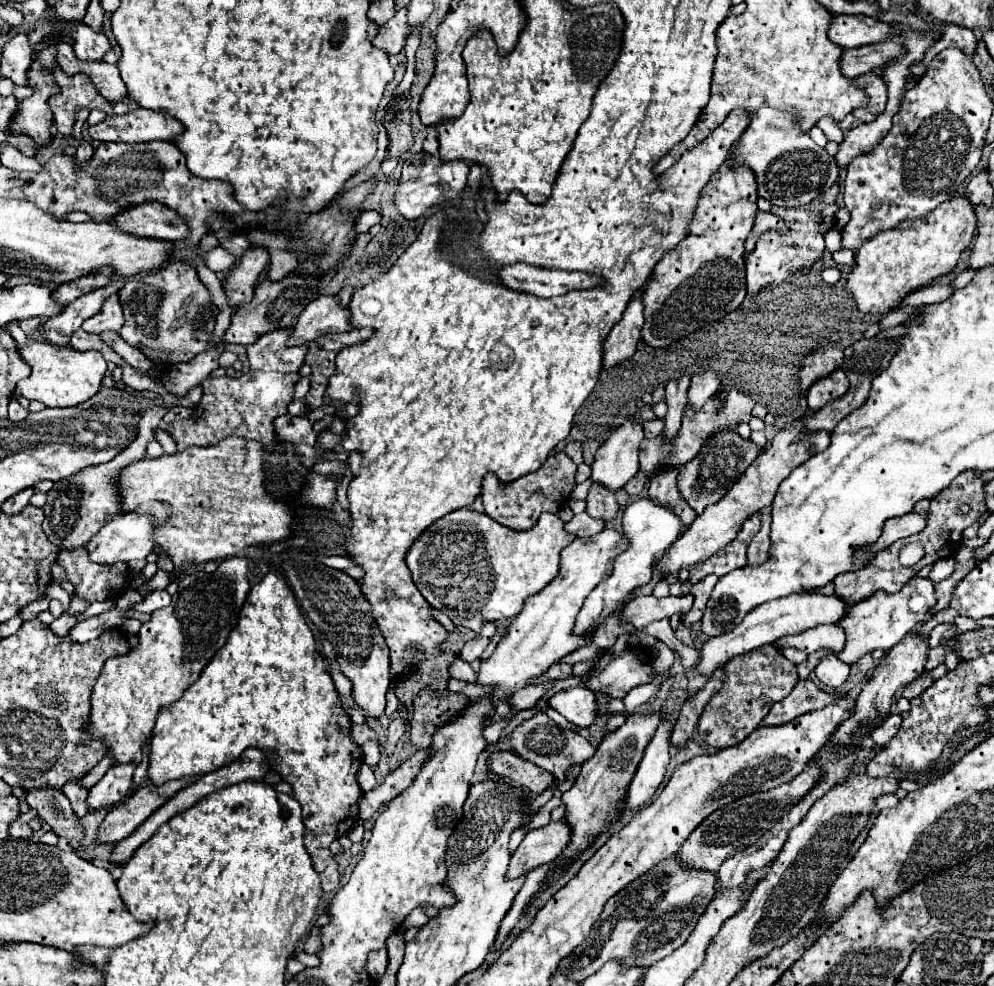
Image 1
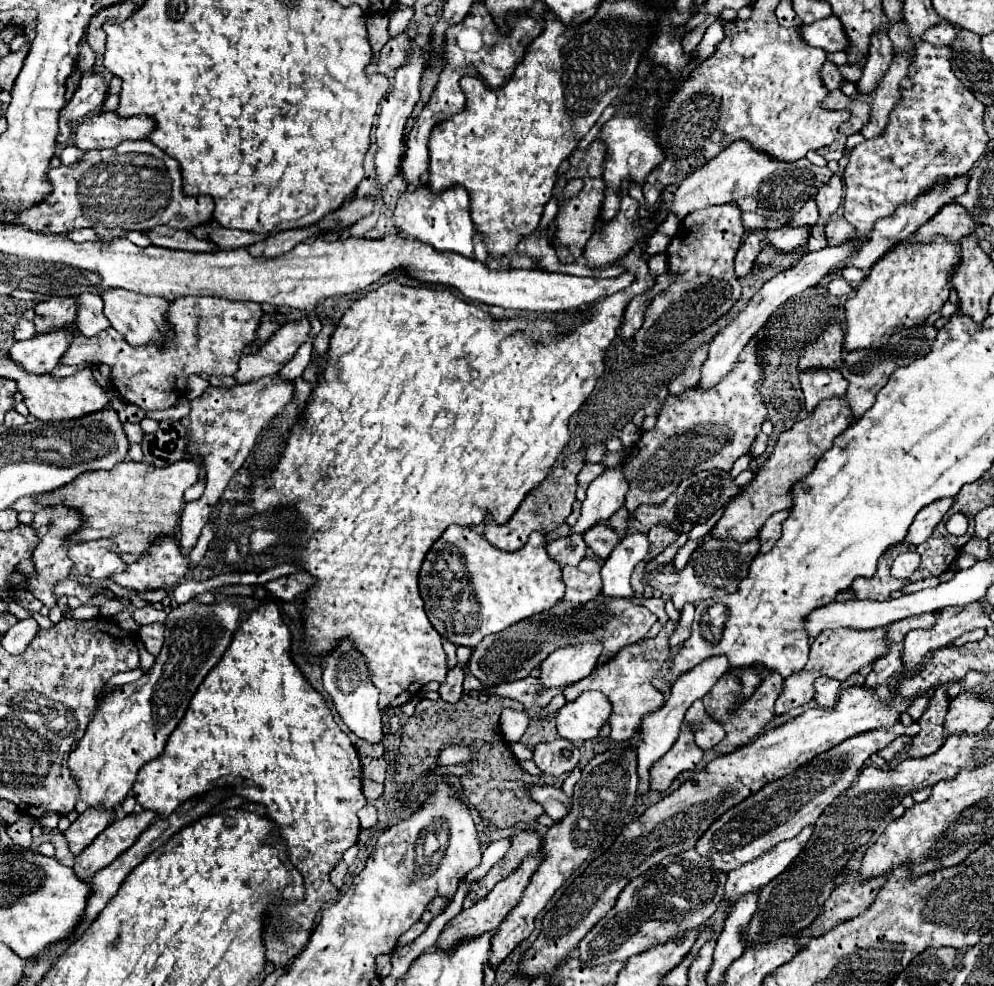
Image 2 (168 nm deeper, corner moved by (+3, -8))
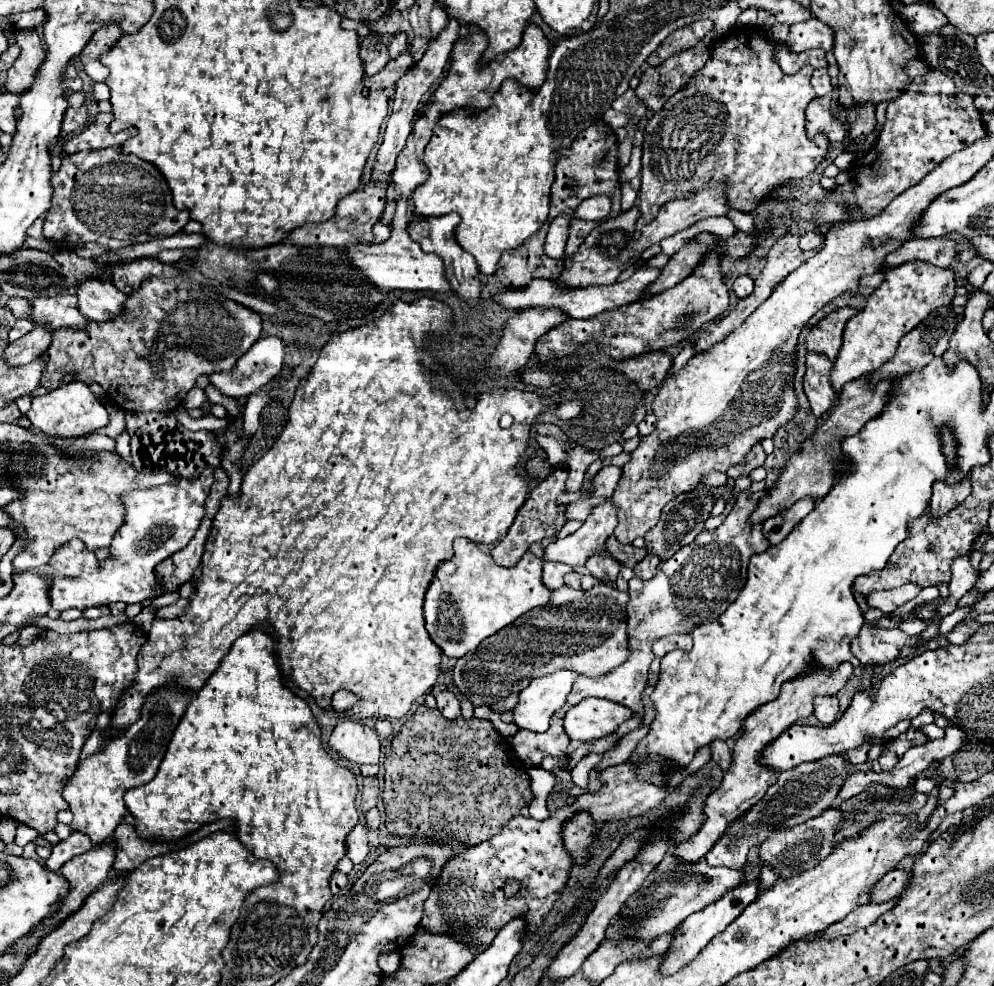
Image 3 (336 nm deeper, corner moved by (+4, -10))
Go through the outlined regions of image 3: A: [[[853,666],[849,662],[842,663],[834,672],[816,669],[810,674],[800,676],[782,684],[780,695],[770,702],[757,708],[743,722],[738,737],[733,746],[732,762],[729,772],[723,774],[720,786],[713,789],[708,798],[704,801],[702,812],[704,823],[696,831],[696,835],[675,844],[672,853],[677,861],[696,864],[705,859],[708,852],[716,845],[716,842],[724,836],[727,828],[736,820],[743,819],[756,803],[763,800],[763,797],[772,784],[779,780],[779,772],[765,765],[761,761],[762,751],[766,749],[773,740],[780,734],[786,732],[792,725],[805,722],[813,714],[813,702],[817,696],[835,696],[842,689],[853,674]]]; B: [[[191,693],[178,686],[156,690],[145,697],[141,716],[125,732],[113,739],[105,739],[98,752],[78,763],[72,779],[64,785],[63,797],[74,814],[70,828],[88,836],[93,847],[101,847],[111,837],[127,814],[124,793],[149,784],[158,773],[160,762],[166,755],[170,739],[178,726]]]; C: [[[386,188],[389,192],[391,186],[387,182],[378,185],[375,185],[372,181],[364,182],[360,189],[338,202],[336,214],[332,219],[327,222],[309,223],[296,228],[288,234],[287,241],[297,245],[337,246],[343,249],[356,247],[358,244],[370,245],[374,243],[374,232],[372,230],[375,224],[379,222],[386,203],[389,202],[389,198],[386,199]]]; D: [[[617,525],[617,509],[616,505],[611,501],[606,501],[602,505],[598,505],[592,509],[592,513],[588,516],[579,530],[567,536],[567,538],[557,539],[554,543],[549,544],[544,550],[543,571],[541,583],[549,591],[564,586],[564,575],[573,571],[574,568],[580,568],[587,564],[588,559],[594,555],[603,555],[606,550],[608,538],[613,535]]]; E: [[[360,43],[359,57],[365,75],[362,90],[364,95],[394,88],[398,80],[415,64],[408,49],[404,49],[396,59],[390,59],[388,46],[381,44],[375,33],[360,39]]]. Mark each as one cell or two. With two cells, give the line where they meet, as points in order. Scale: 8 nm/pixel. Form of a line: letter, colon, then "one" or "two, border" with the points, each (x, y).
A: one
B: one
C: one
D: two, border (543, 561), (560, 562), (573, 568)
E: two, border (391, 59), (376, 73), (365, 77)

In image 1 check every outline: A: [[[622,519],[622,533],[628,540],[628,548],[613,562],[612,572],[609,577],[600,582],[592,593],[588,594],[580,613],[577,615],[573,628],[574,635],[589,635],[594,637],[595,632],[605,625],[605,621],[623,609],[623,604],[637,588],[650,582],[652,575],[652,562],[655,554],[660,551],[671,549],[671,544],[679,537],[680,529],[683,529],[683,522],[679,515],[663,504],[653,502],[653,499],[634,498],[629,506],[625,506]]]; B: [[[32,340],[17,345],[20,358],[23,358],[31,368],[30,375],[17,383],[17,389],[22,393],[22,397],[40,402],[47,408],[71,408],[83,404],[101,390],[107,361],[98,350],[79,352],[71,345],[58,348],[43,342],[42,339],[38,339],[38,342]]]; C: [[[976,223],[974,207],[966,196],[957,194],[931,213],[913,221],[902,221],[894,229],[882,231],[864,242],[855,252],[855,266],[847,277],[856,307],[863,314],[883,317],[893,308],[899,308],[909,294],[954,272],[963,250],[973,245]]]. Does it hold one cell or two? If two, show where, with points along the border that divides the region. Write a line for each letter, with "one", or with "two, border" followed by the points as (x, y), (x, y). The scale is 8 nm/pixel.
A: one
B: one
C: one

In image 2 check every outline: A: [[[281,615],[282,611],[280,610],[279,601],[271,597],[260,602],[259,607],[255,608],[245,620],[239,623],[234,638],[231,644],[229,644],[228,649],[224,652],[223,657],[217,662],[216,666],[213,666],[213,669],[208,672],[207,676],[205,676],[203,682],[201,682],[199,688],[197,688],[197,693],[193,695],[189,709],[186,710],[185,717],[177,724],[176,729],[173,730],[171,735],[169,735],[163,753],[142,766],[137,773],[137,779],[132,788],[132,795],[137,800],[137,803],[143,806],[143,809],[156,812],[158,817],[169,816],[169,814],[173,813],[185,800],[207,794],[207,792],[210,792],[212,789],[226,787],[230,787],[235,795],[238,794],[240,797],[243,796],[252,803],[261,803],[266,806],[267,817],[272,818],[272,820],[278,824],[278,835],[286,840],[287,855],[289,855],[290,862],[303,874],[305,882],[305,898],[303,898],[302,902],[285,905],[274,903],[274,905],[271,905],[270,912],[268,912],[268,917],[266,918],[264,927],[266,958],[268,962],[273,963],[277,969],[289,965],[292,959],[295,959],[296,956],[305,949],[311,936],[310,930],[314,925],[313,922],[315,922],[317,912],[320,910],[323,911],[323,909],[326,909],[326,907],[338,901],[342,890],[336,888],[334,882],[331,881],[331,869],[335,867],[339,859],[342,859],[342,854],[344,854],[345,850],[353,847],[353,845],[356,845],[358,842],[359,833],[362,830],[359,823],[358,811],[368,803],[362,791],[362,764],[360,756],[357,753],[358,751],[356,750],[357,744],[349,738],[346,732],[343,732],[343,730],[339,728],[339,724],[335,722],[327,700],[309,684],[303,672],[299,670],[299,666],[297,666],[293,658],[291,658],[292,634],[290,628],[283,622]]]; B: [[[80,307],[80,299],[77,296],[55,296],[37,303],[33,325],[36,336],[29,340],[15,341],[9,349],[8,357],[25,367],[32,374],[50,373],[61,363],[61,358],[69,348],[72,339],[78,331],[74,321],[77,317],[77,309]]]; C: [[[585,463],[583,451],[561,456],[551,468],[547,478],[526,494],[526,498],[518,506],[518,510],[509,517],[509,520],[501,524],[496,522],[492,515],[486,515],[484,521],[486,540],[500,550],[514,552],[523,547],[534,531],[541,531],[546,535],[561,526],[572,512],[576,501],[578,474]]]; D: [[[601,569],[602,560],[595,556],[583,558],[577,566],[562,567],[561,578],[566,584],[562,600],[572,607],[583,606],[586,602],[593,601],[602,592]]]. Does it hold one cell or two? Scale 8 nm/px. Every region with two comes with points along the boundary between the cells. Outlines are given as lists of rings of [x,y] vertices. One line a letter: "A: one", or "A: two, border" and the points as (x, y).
A: one
B: two, border (73, 322), (55, 326), (36, 335)
C: one
D: one

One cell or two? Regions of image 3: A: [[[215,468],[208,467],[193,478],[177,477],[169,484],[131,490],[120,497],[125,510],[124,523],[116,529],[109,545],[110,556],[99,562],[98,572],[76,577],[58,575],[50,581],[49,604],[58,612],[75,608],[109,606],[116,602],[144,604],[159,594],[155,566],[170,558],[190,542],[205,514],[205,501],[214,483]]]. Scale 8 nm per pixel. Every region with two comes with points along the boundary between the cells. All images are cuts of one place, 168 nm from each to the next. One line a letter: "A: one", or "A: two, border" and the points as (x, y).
A: one

